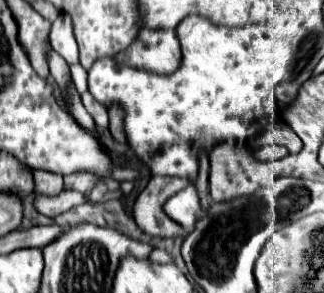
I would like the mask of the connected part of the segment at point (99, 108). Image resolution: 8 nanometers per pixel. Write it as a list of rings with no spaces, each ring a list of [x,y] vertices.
[[[81,95],[81,101],[83,101],[87,113],[93,117],[95,125],[97,125],[99,129],[107,129],[107,127],[109,127],[109,119],[107,119],[107,109],[105,109],[105,105],[97,103],[91,95]]]

